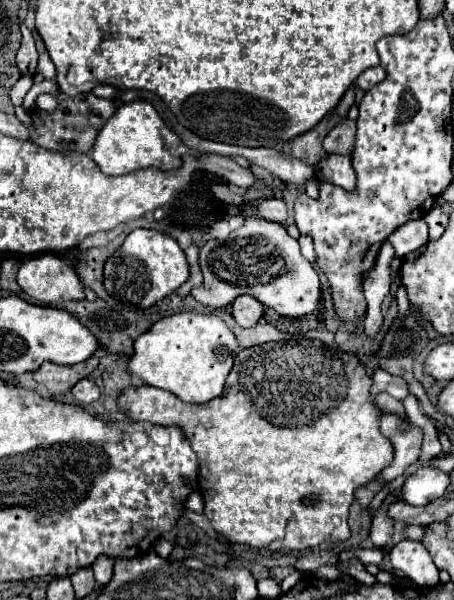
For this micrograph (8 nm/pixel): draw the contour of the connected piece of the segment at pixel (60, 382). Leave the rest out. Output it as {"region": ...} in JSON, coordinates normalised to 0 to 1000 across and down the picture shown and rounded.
{"region":[[[205,592],[200,598],[170,605],[170,608],[121,608],[121,605],[95,605],[77,622],[77,635],[90,638],[112,658],[130,658],[152,652],[174,632],[192,628],[209,612],[218,598]]]}

